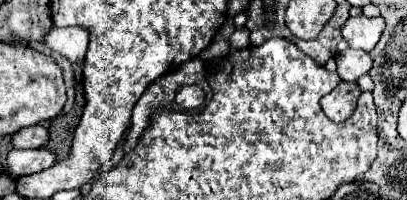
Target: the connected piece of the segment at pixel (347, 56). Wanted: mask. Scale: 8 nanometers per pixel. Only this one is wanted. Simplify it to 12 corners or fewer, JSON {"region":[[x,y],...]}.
{"region":[[366,51],[338,53],[338,75],[356,81],[368,73],[372,59]]}

